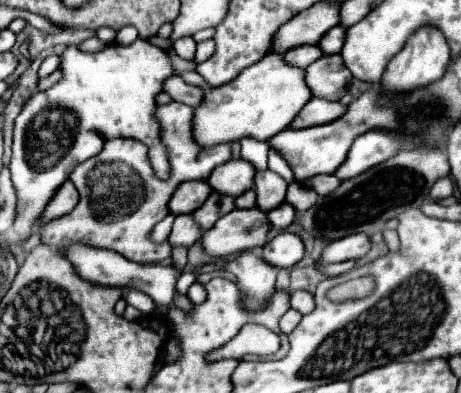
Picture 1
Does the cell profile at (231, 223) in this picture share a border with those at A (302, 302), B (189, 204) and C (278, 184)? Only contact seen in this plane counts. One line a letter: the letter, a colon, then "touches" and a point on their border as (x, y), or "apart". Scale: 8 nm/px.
A: apart
B: apart
C: touches (261, 209)

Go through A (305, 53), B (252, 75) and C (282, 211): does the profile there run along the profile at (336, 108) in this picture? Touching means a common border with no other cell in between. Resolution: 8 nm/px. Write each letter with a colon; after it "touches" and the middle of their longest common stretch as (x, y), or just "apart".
A: apart
B: touches (299, 111)
C: apart

